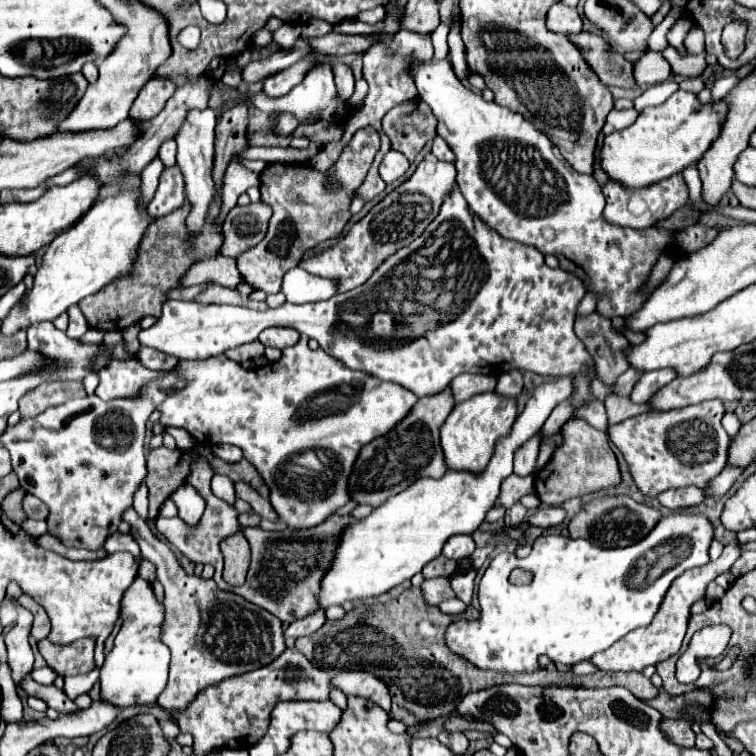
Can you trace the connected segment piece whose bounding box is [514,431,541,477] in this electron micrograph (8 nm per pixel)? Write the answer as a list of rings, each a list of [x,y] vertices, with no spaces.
[[[540,433],[536,434],[536,439],[532,439],[530,443],[526,443],[526,447],[522,447],[518,451],[518,455],[514,455],[514,473],[516,475],[534,475],[536,473],[536,457],[538,457],[538,449],[540,449]]]

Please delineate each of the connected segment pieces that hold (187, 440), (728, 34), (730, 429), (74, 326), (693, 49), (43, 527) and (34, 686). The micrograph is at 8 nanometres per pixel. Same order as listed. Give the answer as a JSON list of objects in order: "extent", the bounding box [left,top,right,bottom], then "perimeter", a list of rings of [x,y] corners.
[{"extent":[165,427,195,451],"perimeter":[[[167,427],[165,432],[168,432],[172,437],[174,437],[177,448],[182,451],[190,450],[195,444],[194,438],[185,429]]]},{"extent":[722,23,746,55],"perimeter":[[[730,23],[730,27],[726,27],[726,31],[722,33],[722,45],[726,45],[726,51],[730,51],[730,55],[742,53],[744,33],[746,27],[742,27],[742,23]]]},{"extent":[722,413,740,439],"perimeter":[[[726,413],[724,417],[722,417],[722,427],[726,429],[726,433],[730,435],[730,439],[734,439],[736,435],[738,435],[738,429],[740,429],[740,419],[734,415],[734,413]]]},{"extent":[66,305,88,339],"perimeter":[[[74,305],[74,307],[70,307],[66,313],[68,313],[68,319],[70,319],[66,335],[68,335],[68,337],[72,337],[72,339],[82,337],[82,335],[88,331],[88,327],[86,327],[86,319],[84,319],[84,315],[82,315],[80,307],[78,307],[78,305]]]},{"extent":[684,27,704,55],"perimeter":[[[692,27],[692,31],[688,33],[688,37],[684,39],[684,55],[698,55],[704,51],[704,43],[702,43],[702,31],[698,31],[698,27]]]},{"extent":[21,519,48,535],"perimeter":[[[26,519],[21,527],[30,535],[46,535],[48,533],[48,527],[45,520],[34,520],[34,519]]]},{"extent":[22,675,78,715],"perimeter":[[[30,675],[26,677],[26,683],[22,683],[22,689],[24,689],[28,695],[34,695],[34,697],[42,699],[48,707],[56,709],[58,715],[72,715],[72,713],[78,711],[78,705],[76,705],[72,699],[68,699],[68,697],[64,695],[64,691],[60,691],[60,689],[54,687],[54,685],[40,685],[40,683],[32,681]]]}]

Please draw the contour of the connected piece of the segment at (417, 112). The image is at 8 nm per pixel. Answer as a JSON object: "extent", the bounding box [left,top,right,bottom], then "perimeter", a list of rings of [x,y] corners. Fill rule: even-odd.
{"extent":[382,99,436,161],"perimeter":[[[418,99],[396,105],[386,113],[382,127],[392,141],[392,149],[404,153],[408,161],[414,161],[422,147],[436,137],[436,117],[430,107]]]}

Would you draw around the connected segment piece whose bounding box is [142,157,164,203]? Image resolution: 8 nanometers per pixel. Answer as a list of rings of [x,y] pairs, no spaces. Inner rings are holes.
[[[156,157],[154,161],[150,161],[146,165],[146,169],[142,171],[142,189],[146,191],[146,203],[152,199],[156,187],[158,187],[158,179],[160,179],[160,173],[164,171],[164,163]]]

